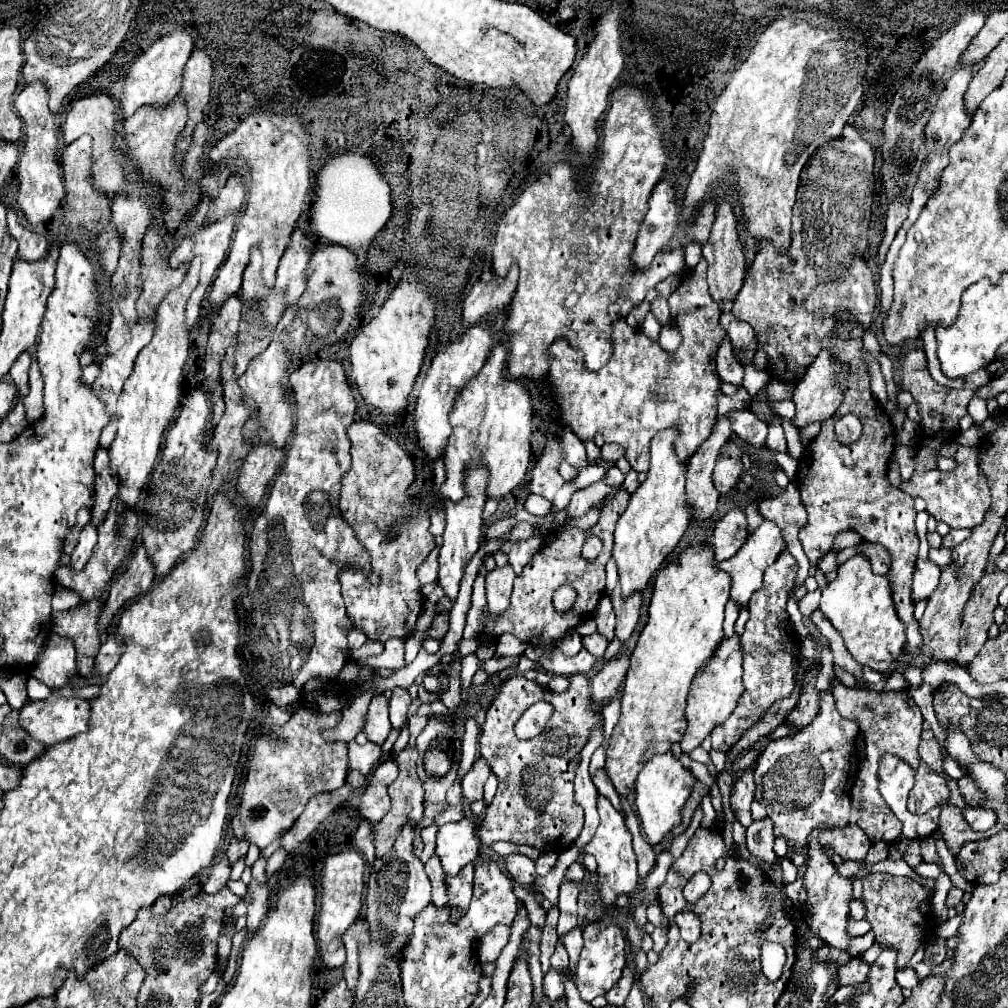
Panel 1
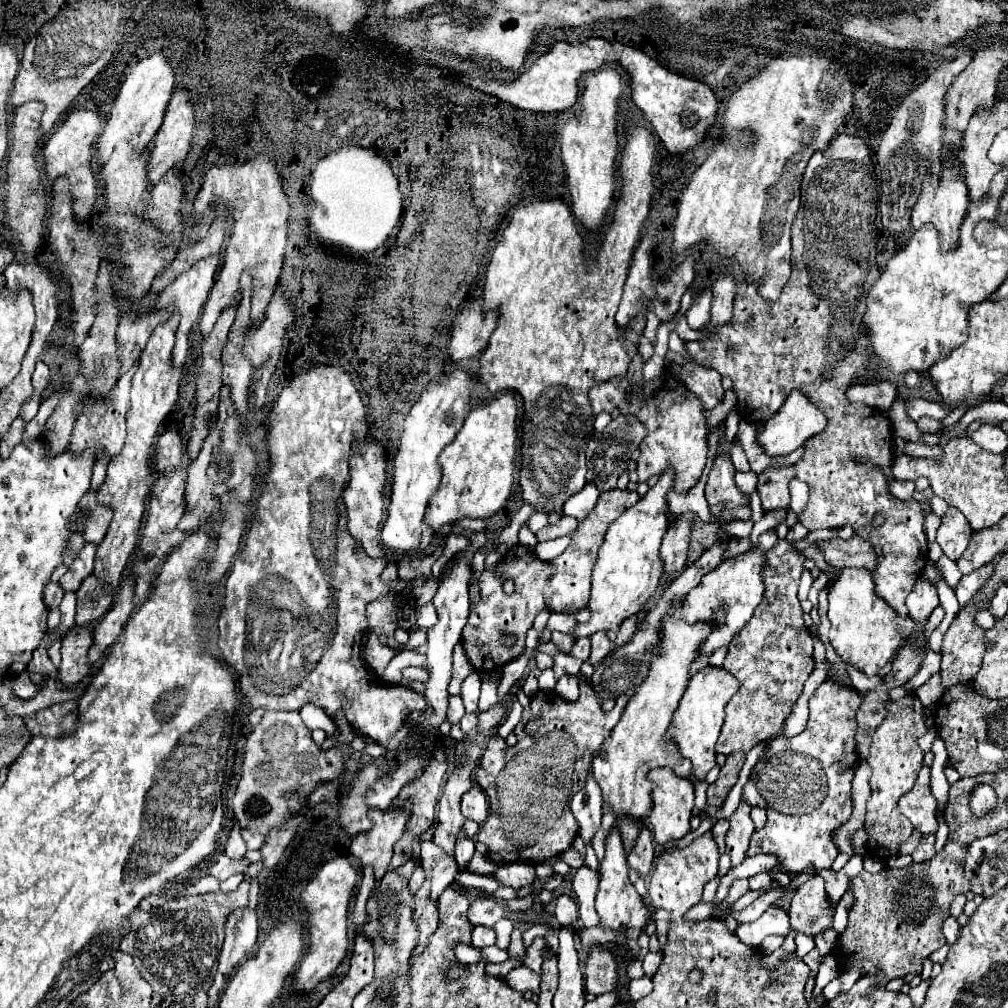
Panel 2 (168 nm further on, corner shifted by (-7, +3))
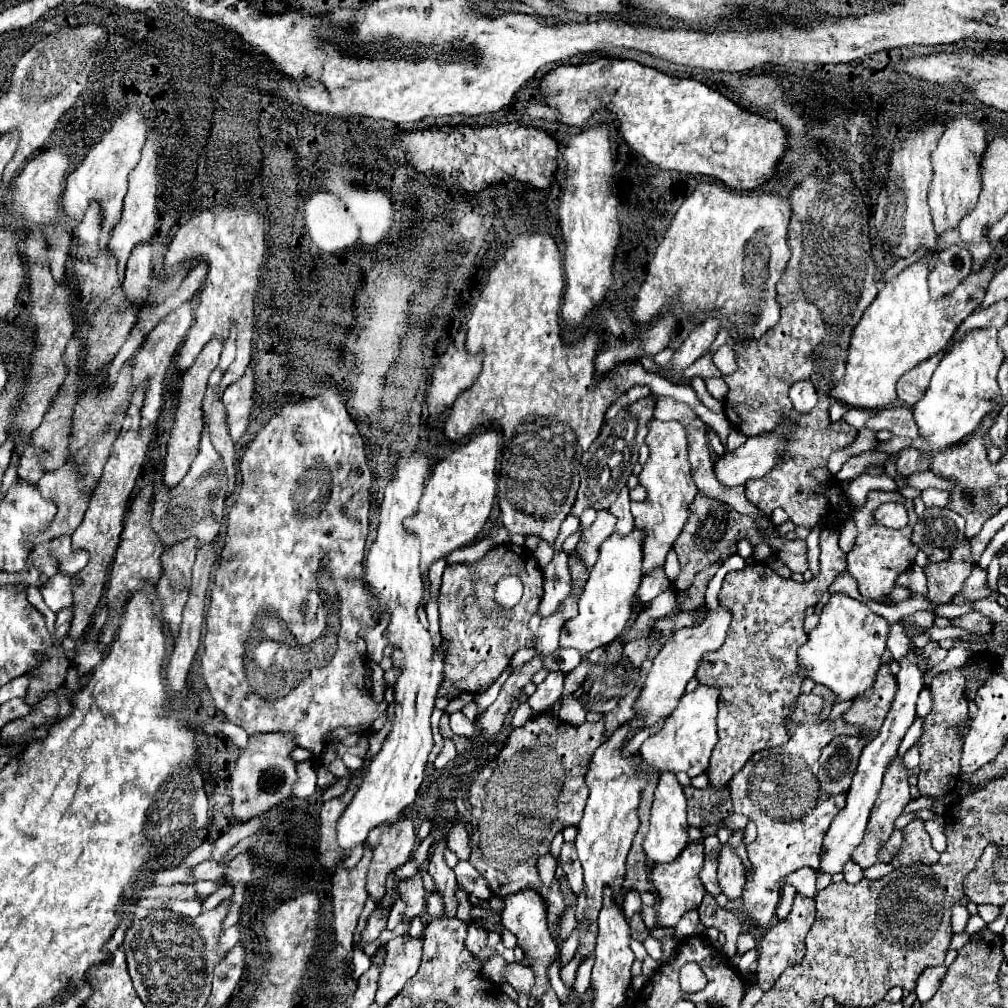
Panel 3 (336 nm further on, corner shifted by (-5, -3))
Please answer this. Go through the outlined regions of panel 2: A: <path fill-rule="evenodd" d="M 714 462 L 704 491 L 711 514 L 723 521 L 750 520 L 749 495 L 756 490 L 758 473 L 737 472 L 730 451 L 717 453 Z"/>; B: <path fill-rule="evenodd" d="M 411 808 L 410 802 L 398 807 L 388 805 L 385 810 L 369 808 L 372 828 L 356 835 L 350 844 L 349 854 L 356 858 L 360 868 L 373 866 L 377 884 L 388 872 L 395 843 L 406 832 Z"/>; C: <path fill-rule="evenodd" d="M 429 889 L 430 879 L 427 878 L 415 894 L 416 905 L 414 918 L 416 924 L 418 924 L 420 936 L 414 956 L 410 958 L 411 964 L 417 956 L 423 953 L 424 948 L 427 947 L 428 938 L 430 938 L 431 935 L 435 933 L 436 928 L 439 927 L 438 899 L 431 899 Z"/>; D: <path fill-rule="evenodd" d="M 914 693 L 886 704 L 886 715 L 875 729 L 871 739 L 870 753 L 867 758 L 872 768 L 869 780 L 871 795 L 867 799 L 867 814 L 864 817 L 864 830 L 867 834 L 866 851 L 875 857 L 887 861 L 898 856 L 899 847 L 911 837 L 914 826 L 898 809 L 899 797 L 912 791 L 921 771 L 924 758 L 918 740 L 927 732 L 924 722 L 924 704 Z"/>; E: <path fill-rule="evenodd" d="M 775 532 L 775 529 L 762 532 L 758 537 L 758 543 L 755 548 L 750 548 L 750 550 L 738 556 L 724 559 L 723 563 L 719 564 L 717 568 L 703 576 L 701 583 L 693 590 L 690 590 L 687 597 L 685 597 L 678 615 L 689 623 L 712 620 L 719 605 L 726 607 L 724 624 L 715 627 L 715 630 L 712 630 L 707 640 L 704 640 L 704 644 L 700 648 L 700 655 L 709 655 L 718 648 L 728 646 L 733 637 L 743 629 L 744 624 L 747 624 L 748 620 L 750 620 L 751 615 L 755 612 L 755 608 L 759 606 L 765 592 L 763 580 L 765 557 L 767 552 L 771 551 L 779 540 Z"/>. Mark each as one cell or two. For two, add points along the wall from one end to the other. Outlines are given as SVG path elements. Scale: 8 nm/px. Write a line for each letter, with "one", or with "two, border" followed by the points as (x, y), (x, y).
A: two, border (735, 470), (734, 481), (736, 485), (748, 495)
B: one
C: one
D: one
E: one

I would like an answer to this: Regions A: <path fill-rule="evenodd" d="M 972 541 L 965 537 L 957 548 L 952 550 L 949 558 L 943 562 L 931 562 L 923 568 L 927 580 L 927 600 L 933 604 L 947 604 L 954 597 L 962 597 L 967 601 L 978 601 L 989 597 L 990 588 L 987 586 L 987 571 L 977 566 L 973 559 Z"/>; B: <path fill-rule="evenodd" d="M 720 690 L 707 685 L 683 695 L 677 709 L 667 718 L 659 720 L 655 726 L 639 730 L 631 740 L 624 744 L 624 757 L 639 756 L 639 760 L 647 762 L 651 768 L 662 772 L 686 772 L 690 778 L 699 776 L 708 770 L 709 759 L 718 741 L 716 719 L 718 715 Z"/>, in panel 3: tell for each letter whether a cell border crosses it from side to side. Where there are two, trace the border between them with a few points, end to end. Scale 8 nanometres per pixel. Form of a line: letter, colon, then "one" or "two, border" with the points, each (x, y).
A: two, border (975, 564), (964, 580), (954, 596)
B: two, border (667, 718), (662, 726), (640, 745), (637, 751), (638, 755)

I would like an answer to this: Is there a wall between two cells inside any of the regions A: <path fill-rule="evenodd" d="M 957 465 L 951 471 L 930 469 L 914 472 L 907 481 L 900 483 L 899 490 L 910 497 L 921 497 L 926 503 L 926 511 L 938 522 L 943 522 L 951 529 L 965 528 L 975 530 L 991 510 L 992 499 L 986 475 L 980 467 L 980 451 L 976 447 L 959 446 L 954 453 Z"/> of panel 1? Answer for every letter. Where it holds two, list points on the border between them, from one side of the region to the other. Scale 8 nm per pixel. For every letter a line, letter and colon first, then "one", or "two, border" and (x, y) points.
A: one

